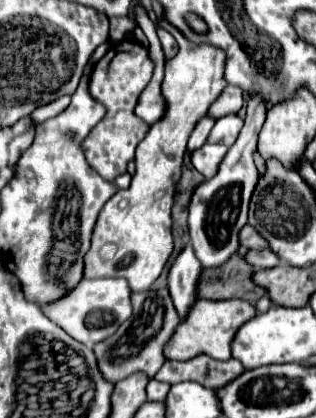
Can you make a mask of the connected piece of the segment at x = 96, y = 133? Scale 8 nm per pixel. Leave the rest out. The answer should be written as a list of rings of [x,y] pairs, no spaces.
[[[124,39],[108,49],[108,53],[96,63],[94,73],[90,77],[90,93],[108,109],[106,117],[90,131],[84,139],[82,147],[88,163],[106,179],[114,181],[118,175],[126,173],[126,165],[134,159],[136,145],[146,137],[150,125],[134,115],[134,107],[142,89],[148,85],[154,71],[154,63],[150,61],[148,49],[138,41]]]

